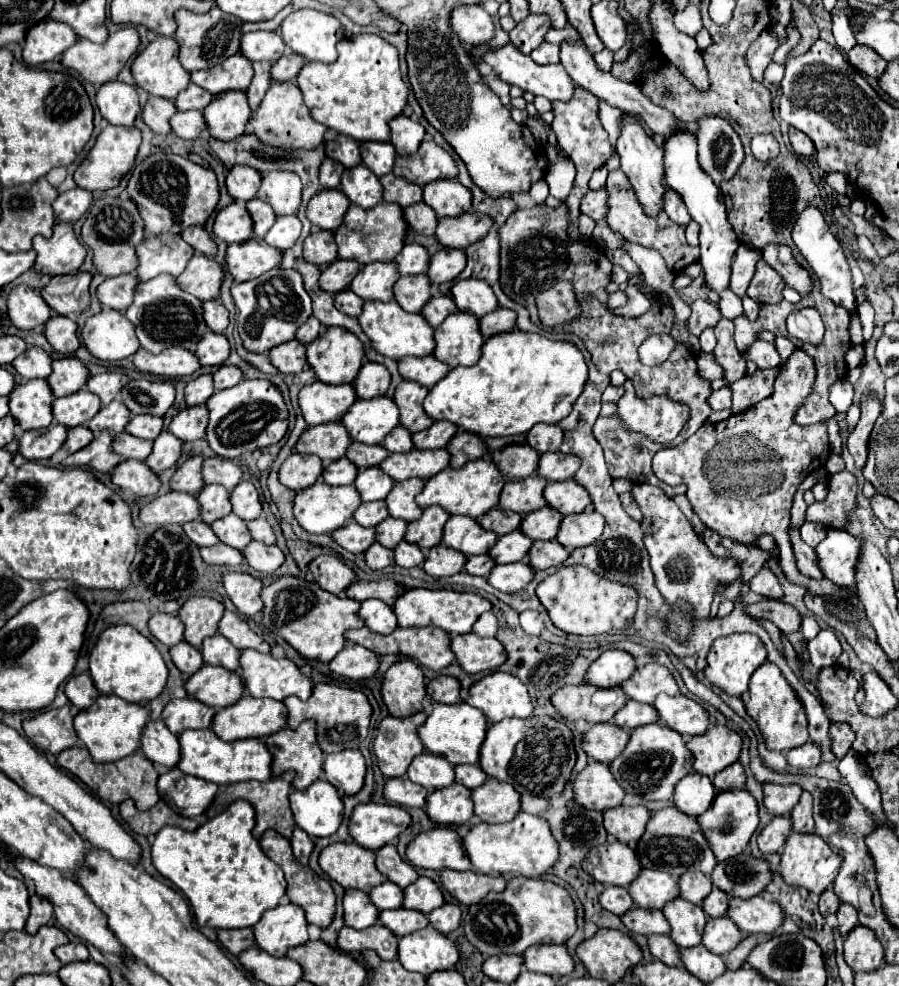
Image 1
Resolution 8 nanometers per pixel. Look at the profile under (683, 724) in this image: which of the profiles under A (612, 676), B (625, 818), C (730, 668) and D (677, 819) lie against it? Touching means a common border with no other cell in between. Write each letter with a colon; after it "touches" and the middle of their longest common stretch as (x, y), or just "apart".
A: apart
B: apart
C: apart
D: apart

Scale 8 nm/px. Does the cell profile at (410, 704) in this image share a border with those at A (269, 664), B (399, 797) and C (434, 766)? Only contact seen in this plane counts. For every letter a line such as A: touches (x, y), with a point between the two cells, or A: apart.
A: apart
B: apart
C: apart

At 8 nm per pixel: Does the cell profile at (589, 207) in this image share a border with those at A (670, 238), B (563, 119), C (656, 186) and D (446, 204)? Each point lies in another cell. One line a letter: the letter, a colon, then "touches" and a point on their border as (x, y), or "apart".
A: touches (606, 203)
B: touches (580, 200)
C: apart
D: apart

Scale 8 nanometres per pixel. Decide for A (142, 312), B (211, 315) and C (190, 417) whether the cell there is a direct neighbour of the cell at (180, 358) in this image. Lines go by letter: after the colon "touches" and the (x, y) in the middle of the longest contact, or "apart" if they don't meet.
A: touches (167, 348)
B: apart
C: apart

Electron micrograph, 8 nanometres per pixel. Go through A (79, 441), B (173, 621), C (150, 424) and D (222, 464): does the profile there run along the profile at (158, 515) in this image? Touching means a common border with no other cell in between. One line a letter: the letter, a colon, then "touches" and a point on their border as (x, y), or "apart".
A: apart
B: apart
C: apart
D: apart

